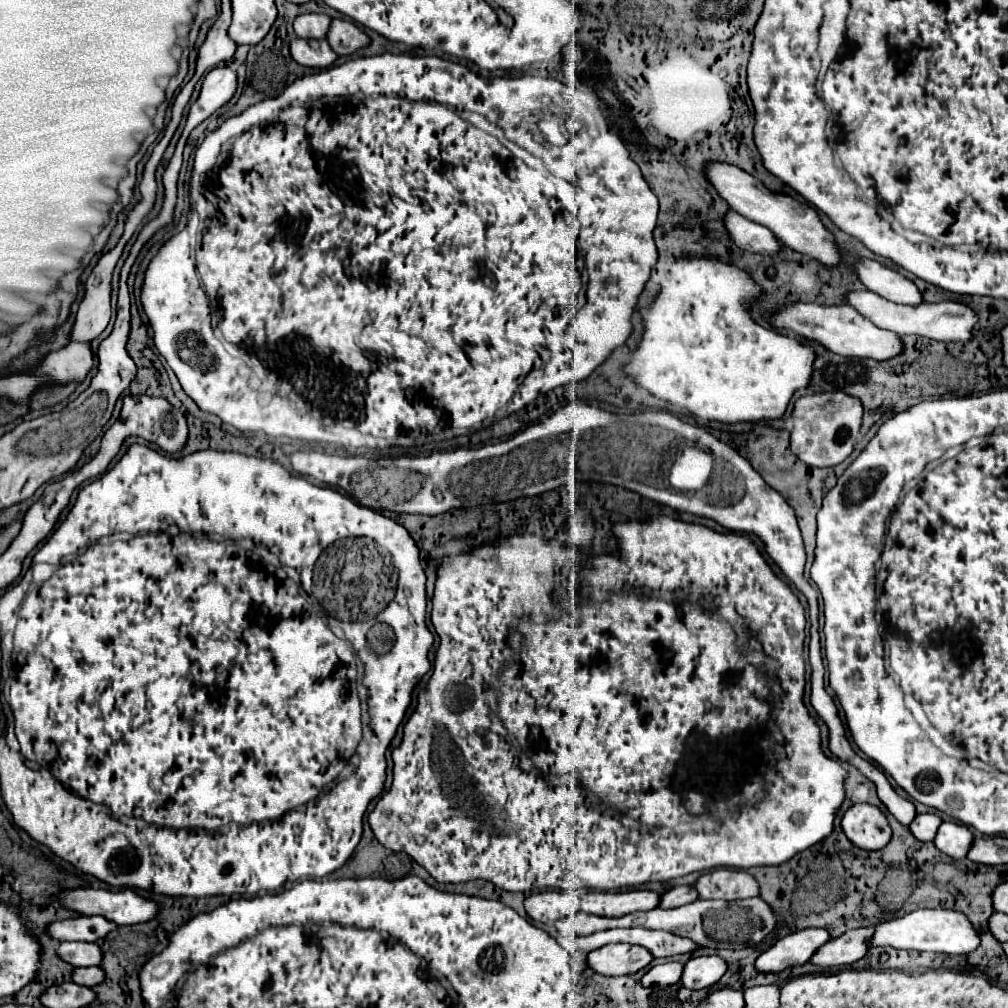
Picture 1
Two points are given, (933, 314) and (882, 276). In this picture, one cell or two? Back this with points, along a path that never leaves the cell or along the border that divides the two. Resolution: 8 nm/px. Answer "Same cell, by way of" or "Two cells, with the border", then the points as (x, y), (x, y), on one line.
Two cells, with the border (865, 288), (881, 295), (884, 299), (889, 299), (894, 303), (902, 305), (920, 305), (923, 302)

